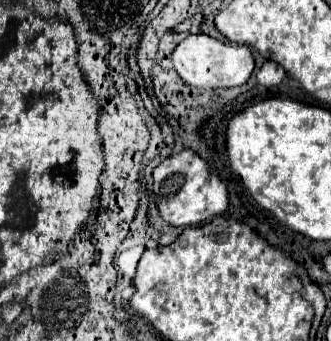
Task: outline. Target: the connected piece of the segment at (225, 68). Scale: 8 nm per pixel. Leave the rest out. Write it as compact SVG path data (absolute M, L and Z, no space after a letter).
M193 33L175 47L173 65L179 77L187 85L193 85L199 89L217 89L217 87L237 87L247 83L255 69L255 59L247 45L221 43L205 33Z

